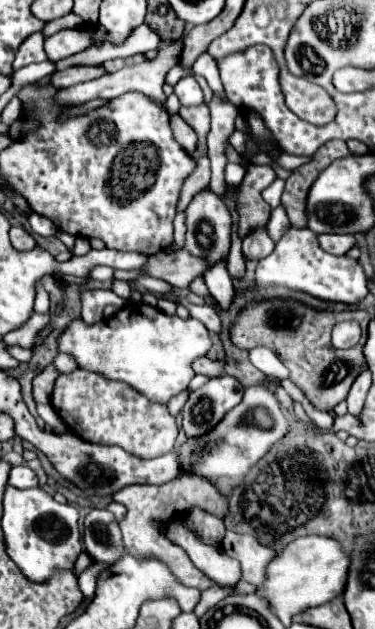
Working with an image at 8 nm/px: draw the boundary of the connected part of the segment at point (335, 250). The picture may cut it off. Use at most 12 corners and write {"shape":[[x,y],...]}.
{"shape":[[320,234],[322,250],[336,256],[356,244],[350,234]]}

